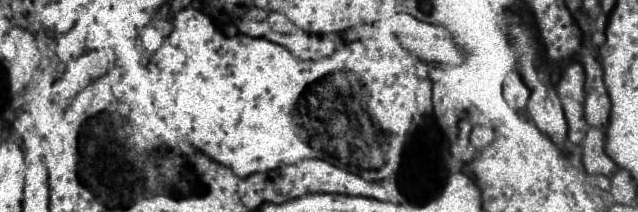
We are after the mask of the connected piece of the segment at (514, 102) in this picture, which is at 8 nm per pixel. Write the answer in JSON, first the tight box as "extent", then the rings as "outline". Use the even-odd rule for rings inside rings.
{"extent":[503,74,529,110],"outline":[[[509,74],[507,80],[505,80],[505,86],[503,86],[503,96],[505,96],[505,100],[509,102],[511,108],[523,110],[529,92],[527,92],[527,88],[523,86],[523,82],[519,80],[517,74]]]}

